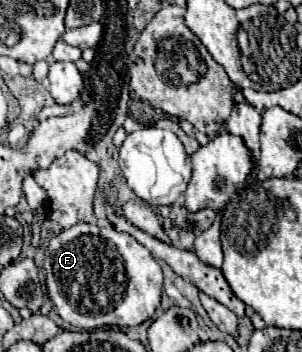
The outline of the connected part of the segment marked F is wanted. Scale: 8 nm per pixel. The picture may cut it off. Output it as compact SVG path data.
M77 223L71 229L61 231L49 239L45 251L43 273L47 283L47 293L53 303L53 309L73 327L83 331L95 331L103 327L129 329L137 327L147 319L153 319L163 291L163 273L155 257L147 247L135 241L129 233L121 233L113 227L97 227L87 223Z

